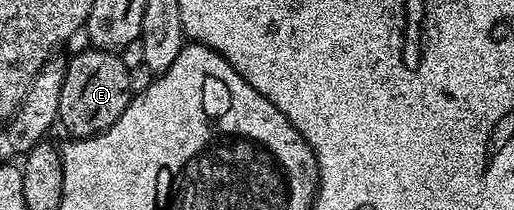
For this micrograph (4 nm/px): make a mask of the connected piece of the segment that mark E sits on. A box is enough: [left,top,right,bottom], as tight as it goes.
[58,47,131,138]

